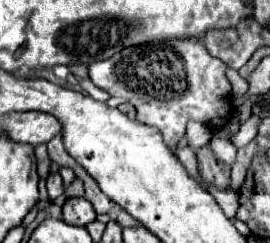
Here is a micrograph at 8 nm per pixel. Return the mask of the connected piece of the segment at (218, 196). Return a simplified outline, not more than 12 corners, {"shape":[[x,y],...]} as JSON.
{"shape":[[207,190],[215,196],[223,214],[229,218],[239,210],[237,192],[217,190]]}

